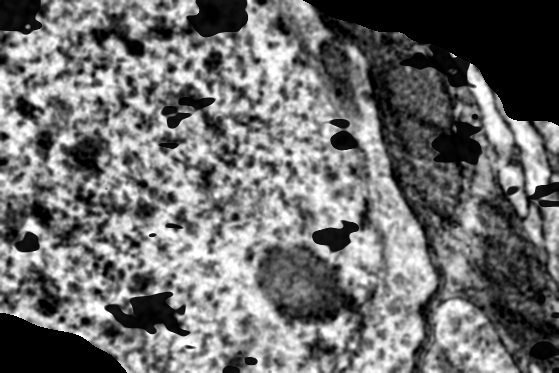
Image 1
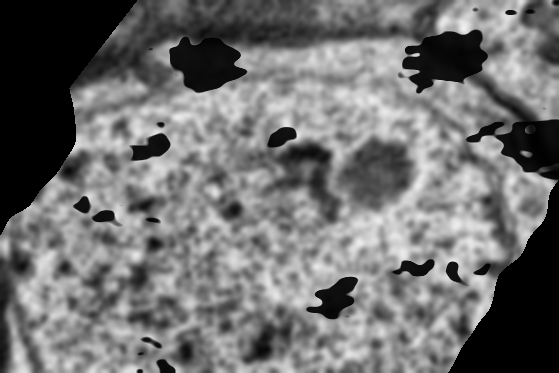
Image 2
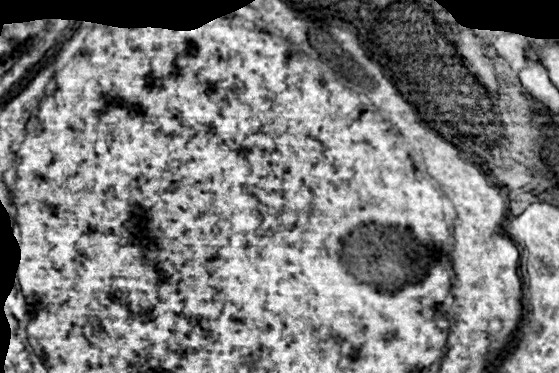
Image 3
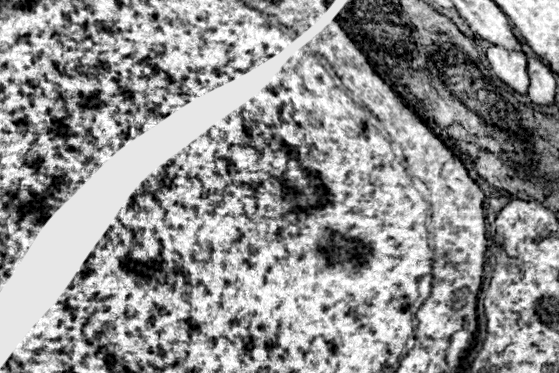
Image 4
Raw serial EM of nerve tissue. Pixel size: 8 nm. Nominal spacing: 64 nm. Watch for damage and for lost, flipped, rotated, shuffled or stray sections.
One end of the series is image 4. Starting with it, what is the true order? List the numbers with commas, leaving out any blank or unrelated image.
4, 2, 1, 3

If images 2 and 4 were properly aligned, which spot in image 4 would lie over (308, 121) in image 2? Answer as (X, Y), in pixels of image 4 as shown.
(351, 171)

